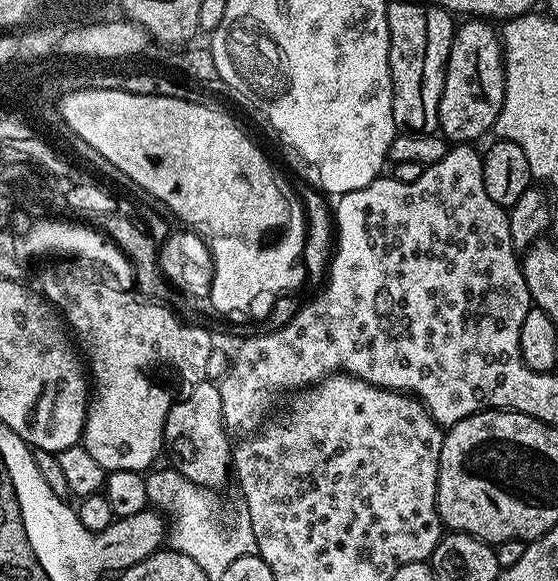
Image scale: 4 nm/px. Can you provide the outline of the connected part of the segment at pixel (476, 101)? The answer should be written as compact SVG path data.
M482 17L468 18L456 26L447 58L445 85L441 89L441 105L439 106L439 131L443 138L452 144L467 145L475 141L471 139L479 139L486 131L490 132L502 111L502 103L507 98L509 76L504 71L505 56L501 35L495 27L494 22Z

